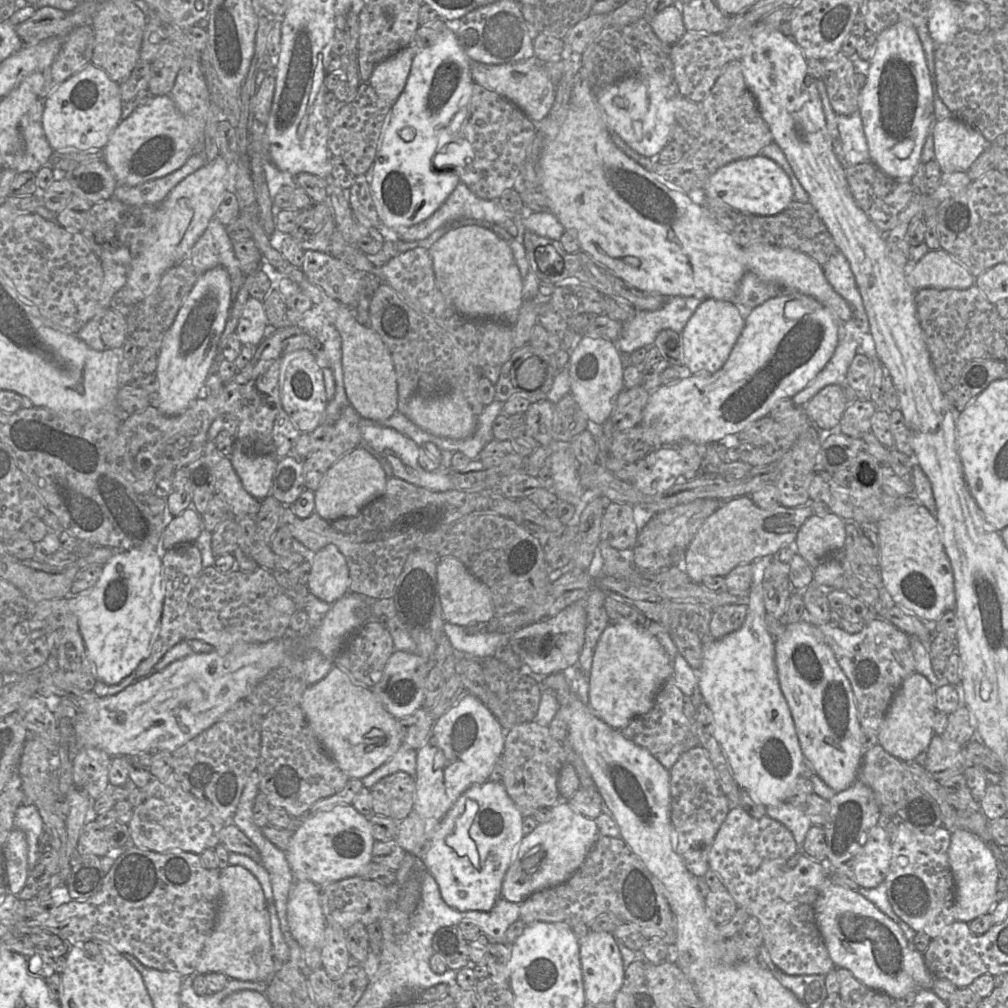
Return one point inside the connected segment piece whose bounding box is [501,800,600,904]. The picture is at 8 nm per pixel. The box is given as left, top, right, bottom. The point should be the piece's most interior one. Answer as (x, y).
(548, 856)

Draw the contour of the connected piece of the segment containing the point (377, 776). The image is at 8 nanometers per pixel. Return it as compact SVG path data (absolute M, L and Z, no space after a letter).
M401 745L395 754L379 768L362 778L363 786L371 788L383 777L398 771L403 771L415 778L416 776L417 750Z

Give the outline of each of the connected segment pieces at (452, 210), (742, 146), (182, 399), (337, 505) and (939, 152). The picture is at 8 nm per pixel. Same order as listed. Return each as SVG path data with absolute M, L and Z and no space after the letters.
M459 182L440 208L425 221L408 227L394 229L401 241L416 241L428 238L446 224L459 220L486 221L501 224L507 220L518 220L524 214L507 212L497 200L482 199L464 183Z
M733 60L723 68L708 96L700 105L703 128L699 136L685 147L682 158L670 164L651 161L651 173L670 187L687 193L689 197L692 197L692 194L703 194L707 181L719 168L738 159L757 156L765 146L772 142L771 132L761 117L754 97L746 86L739 60Z
M214 267L200 275L183 301L158 351L155 371L158 390L153 397L153 405L162 414L176 416L183 413L199 398L209 374L216 372L217 363L223 359L220 343L230 304L231 282L223 267Z
M357 446L340 457L324 475L319 487L314 491L314 512L328 521L356 516L365 506L384 493L387 480L377 457L364 447Z
M953 116L934 121L931 135L934 143L934 160L942 173L966 172L989 145L979 131Z

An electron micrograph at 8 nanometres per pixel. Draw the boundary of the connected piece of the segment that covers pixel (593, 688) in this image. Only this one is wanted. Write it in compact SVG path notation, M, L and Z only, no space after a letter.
M610 622L596 644L588 675L590 710L616 730L626 727L632 719L646 714L652 708L656 693L664 682L672 677L672 660L659 640L646 629L631 624Z

